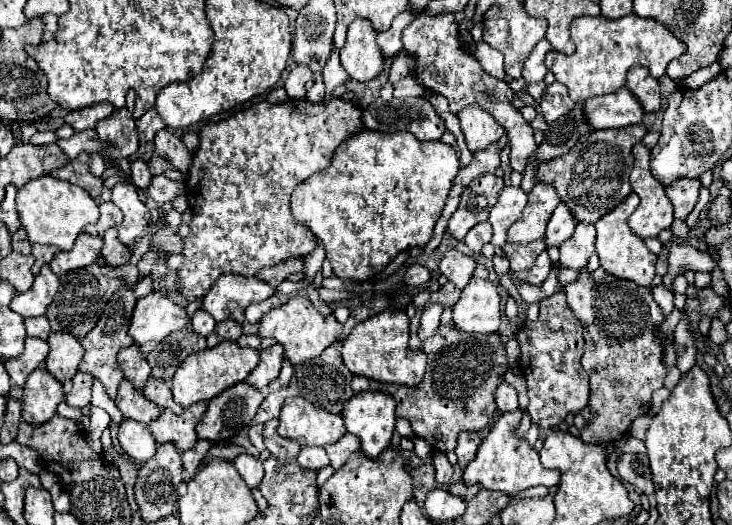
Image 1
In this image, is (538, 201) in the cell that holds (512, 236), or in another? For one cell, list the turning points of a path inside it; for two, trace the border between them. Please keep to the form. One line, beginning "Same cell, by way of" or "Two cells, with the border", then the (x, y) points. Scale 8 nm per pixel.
Same cell, by way of (531, 221)

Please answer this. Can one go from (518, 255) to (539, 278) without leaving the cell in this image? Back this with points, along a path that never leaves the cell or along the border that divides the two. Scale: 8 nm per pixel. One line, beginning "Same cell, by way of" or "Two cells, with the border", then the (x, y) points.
Two cells, with the border (526, 282), (526, 277), (528, 277), (529, 275), (529, 270), (531, 270), (531, 268), (534, 266), (537, 256), (546, 251)

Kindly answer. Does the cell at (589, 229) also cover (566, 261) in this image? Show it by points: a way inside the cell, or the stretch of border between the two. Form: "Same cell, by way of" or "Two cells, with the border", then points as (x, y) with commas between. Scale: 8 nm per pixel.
Same cell, by way of (583, 249)

